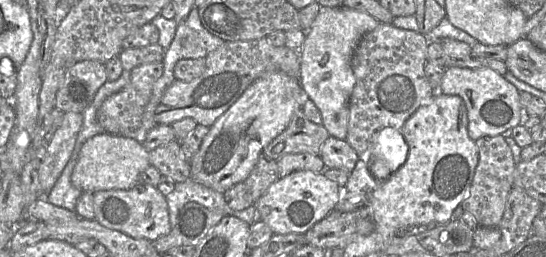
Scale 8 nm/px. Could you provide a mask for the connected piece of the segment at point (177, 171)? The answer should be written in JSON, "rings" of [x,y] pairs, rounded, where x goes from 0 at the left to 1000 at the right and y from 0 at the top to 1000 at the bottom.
{"rings":[[[315,545],[275,588],[273,619],[277,642],[321,712],[350,696],[348,630],[341,623],[330,553],[324,545]]]}

